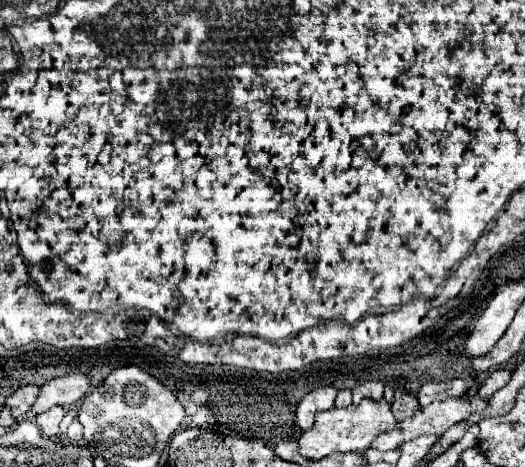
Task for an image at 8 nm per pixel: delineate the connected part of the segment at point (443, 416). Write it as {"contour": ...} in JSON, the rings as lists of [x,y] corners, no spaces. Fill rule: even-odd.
{"contour":[[[473,396],[471,400],[451,398],[443,402],[433,402],[427,408],[417,410],[415,416],[399,422],[393,430],[385,432],[385,436],[377,436],[377,440],[373,440],[373,448],[393,450],[401,442],[407,442],[419,436],[441,436],[441,432],[445,432],[455,422],[469,416],[469,412],[475,412],[477,408],[481,408],[481,404],[485,404],[485,400],[477,396]]]}

